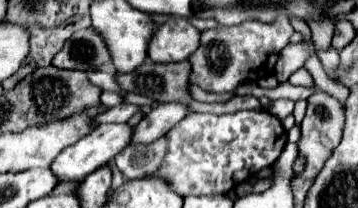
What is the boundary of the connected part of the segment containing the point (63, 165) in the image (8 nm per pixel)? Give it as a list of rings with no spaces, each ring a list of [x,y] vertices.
[[[100,124],[88,136],[64,148],[52,162],[56,178],[66,182],[84,180],[96,168],[108,164],[130,142],[132,128],[128,124]]]

